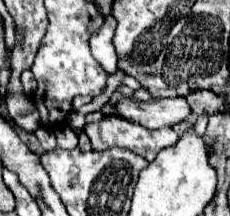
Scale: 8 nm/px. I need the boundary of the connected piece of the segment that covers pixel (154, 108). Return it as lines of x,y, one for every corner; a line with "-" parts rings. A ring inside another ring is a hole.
122,97
114,105
116,117
144,125
146,129
172,127
190,115
190,107
182,97
168,97
164,101
136,101
132,97

